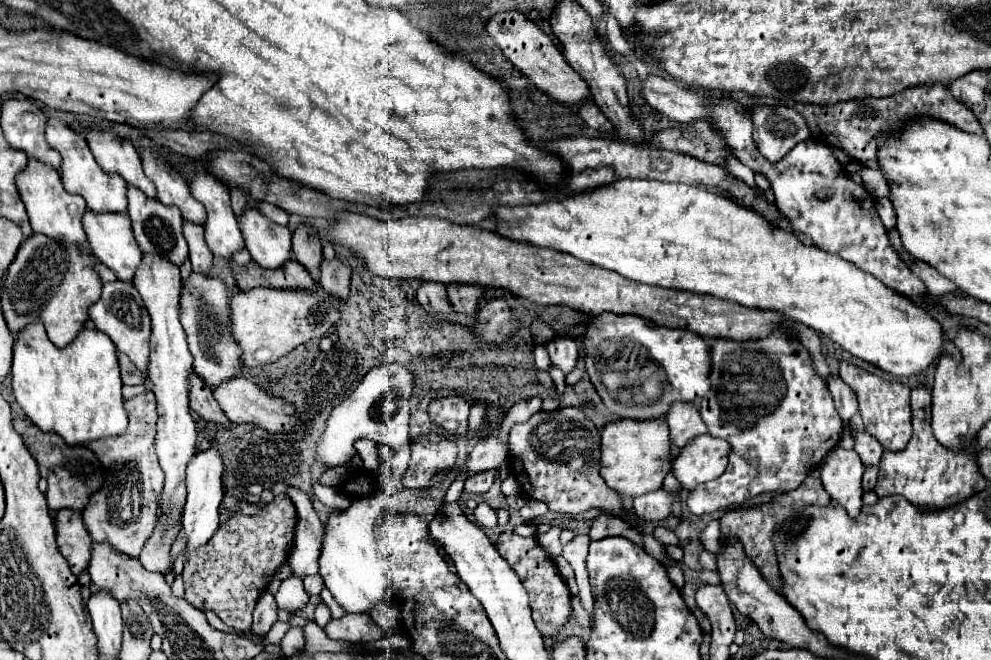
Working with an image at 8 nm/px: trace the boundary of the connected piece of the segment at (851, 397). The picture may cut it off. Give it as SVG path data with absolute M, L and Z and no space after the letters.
M837 376L829 378L829 392L833 396L833 402L835 402L835 408L841 416L841 420L845 424L849 424L851 418L857 414L857 396L855 396L855 392Z

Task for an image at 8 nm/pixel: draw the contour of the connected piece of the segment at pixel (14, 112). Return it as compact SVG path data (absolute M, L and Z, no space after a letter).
M13 98L3 104L1 128L11 148L25 152L27 158L39 160L59 170L61 156L49 148L45 140L45 124L47 116L33 102Z

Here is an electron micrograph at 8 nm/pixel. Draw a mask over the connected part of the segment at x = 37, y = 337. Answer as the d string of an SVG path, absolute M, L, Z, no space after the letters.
M41 322L25 326L13 346L13 396L23 408L25 416L43 432L59 434L69 446L83 446L91 440L117 436L127 430L127 414L121 396L121 376L115 344L99 330L81 330L77 338L65 346L57 348L49 342Z

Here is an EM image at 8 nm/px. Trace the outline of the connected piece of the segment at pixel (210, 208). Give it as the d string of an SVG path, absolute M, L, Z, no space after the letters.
M207 172L197 174L189 186L193 198L207 210L205 240L209 250L219 258L229 260L235 252L245 248L239 224L229 204L229 188Z

